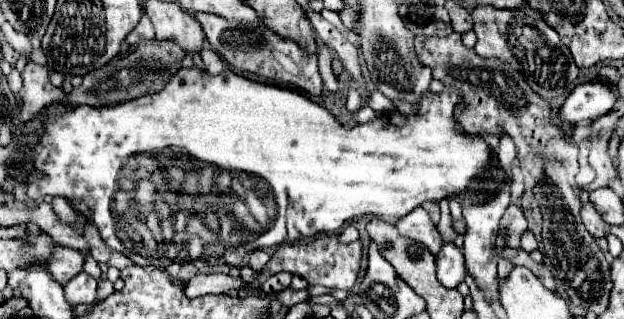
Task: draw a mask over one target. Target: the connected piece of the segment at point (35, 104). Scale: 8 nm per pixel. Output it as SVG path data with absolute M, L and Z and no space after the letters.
M29 62L21 74L23 78L23 90L21 90L21 100L23 100L23 110L19 114L17 122L27 122L31 118L35 118L41 108L51 106L51 102L63 102L63 90L55 88L49 82L47 76L47 68L39 66L35 62Z

